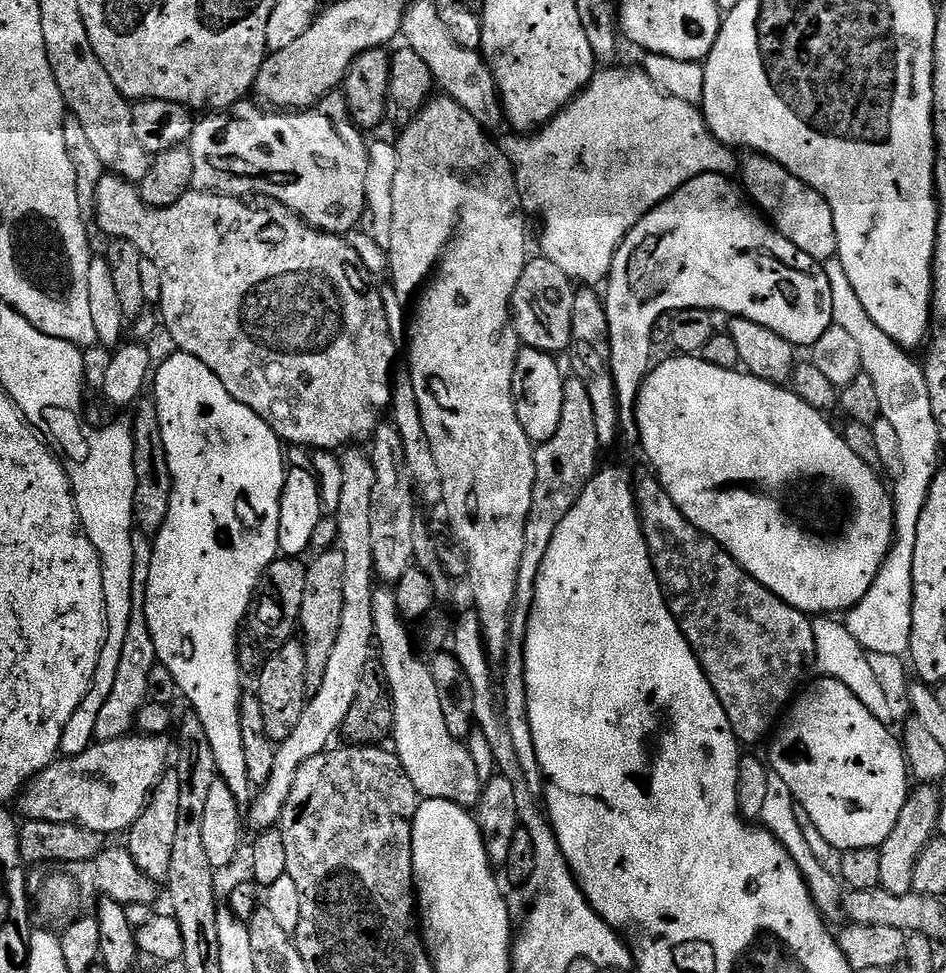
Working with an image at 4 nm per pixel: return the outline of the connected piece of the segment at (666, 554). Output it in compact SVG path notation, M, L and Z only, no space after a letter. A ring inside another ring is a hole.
M647 475L641 480L637 479L634 484L636 509L650 562L662 586L670 614L674 614L686 642L690 642L710 686L714 686L714 694L718 694L718 702L722 702L722 710L726 710L726 718L730 718L736 739L744 746L756 744L773 731L786 705L797 695L801 687L800 679L807 674L808 668L810 672L815 665L812 620L809 613L799 612L794 606L782 602L778 594L766 590L762 582L746 574L746 570L734 562L726 549L718 546L714 538L702 534L702 530L694 527L682 510L674 506L670 494L666 494L655 475Z

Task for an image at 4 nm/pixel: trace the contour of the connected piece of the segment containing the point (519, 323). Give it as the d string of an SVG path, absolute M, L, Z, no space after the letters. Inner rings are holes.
M543 254L537 255L537 260L536 257L529 259L512 295L512 324L521 345L553 354L567 353L572 342L576 294L573 281L566 274L562 274L562 270L554 266L554 262L547 260Z

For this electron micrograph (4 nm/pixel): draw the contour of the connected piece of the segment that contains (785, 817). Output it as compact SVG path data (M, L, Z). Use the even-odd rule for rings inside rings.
M769 771L767 778L769 790L765 795L765 805L762 806L760 816L763 827L772 832L782 842L783 848L794 858L795 865L798 866L799 872L803 874L803 878L811 892L812 901L815 902L816 908L819 909L821 915L824 915L829 921L841 919L844 892L837 875L833 871L831 873L820 862L806 836L808 835L807 831L798 825L794 813L795 800L790 791L790 786L787 786L786 782L783 782L782 778L778 777L778 774L774 771Z

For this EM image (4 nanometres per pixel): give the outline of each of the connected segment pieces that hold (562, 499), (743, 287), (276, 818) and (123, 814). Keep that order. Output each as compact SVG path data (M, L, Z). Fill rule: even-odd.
M569 375L562 386L562 418L558 418L558 430L554 430L554 438L539 445L534 452L536 458L534 494L530 502L530 514L526 518L526 542L522 546L522 563L518 566L518 586L514 594L512 613L508 619L510 622L508 645L502 661L502 667L504 667L503 719L506 729L510 732L519 765L522 766L526 786L530 786L530 794L538 798L544 795L545 782L544 772L540 769L538 762L538 750L534 750L534 734L530 730L528 699L526 698L524 639L528 629L528 615L532 609L538 570L542 570L542 558L546 558L550 538L554 538L554 530L558 530L562 518L570 514L574 502L578 502L582 490L596 475L598 471L596 459L599 458L600 451L602 451L602 445L594 423L594 405L590 402L590 394L576 375Z
M707 172L698 178L690 178L690 182L686 182L686 186L679 188L670 199L661 202L657 208L651 208L628 231L628 236L620 243L620 249L616 251L612 269L608 271L607 288L608 293L605 291L602 299L606 310L606 322L610 330L610 362L608 365L612 371L614 390L620 407L620 426L624 430L628 430L628 428L632 430L636 426L636 399L654 364L654 359L652 360L652 351L654 351L652 331L660 316L675 314L687 308L706 308L716 314L725 312L725 317L728 318L733 316L750 318L750 322L758 322L758 326L767 326L770 330L774 330L774 334L782 334L782 338L786 338L800 350L811 349L812 345L818 342L818 338L822 338L822 334L826 334L826 330L833 327L834 298L830 295L830 281L826 278L823 263L810 258L810 254L802 254L802 250L798 250L798 246L794 246L794 242L790 242L783 234L776 231L771 223L753 207L747 195L742 191L741 185L735 179L719 176L716 172Z
M348 446L338 456L342 468L342 498L334 521L340 531L338 551L342 558L346 558L346 567L342 569L342 622L336 632L334 646L323 657L324 673L320 676L316 693L313 691L307 697L301 718L290 736L278 744L272 773L255 793L247 809L247 823L249 820L256 830L279 825L286 798L290 794L290 786L294 784L294 774L298 772L302 762L325 751L333 743L332 735L335 732L337 735L343 729L346 714L354 704L354 693L358 690L358 681L362 679L362 670L374 656L376 631L372 593L375 562L370 540L370 494L374 489L375 472L369 453L362 449L360 446Z
M129 734L116 740L93 743L82 754L57 758L24 785L18 796L21 817L24 820L41 820L55 824L76 824L97 834L104 832L127 833L132 823L142 814L156 782L170 764L170 744L164 736Z

